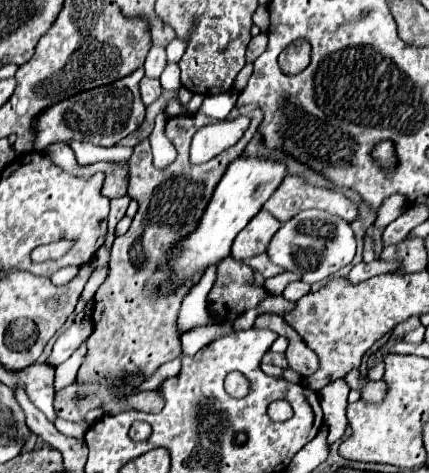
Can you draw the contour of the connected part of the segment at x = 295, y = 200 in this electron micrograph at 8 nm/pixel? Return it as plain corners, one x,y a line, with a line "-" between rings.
286,176
280,188
270,196
262,210
270,212
278,222
286,222
302,210
318,208
336,214
351,223
358,216
357,204
344,200
329,189
314,188
300,176

